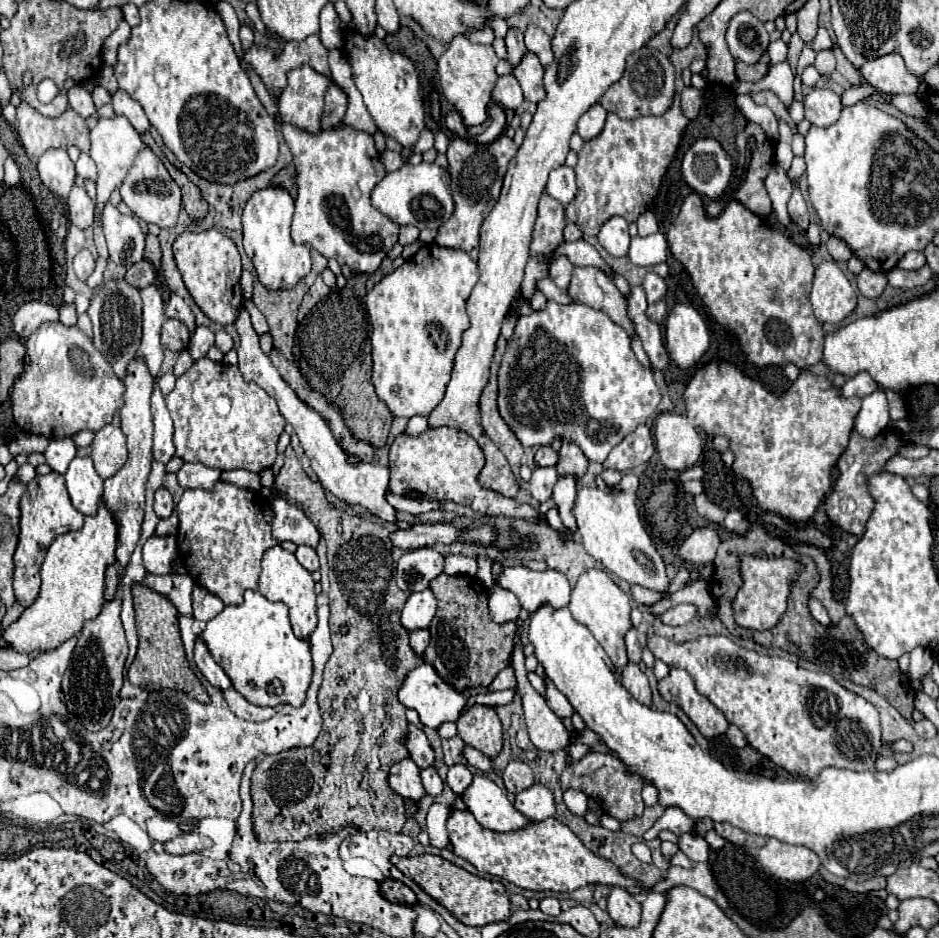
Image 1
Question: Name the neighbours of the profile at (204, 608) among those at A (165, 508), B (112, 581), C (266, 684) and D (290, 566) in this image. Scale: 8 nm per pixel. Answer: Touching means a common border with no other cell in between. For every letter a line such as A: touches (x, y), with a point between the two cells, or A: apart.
A: apart
B: apart
C: touches (215, 615)
D: apart

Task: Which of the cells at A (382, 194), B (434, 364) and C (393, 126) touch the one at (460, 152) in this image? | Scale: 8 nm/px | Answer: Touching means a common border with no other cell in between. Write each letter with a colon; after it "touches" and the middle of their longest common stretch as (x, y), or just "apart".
A: touches (451, 197)
B: touches (451, 247)
C: apart

